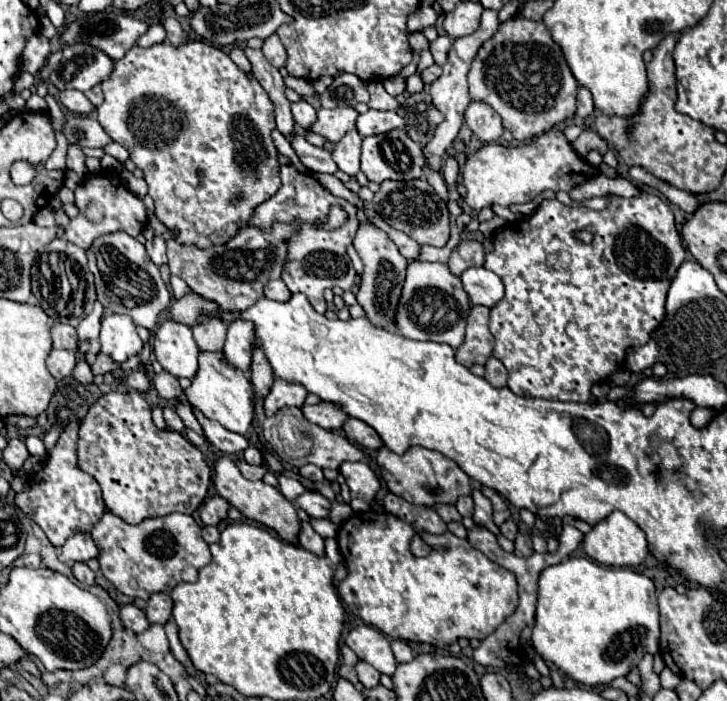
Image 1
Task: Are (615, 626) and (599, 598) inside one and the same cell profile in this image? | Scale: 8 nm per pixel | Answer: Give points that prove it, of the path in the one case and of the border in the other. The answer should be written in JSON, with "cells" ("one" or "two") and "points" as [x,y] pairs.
{"cells":"one","points":[[605,612]]}

